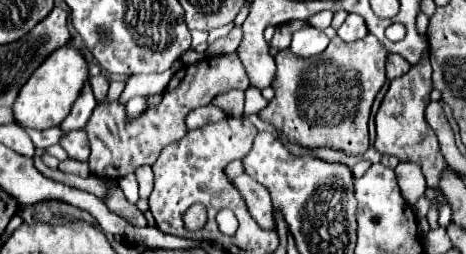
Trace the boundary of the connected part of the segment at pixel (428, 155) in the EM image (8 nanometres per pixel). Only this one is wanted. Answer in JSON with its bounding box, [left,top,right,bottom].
[375,56,447,188]

